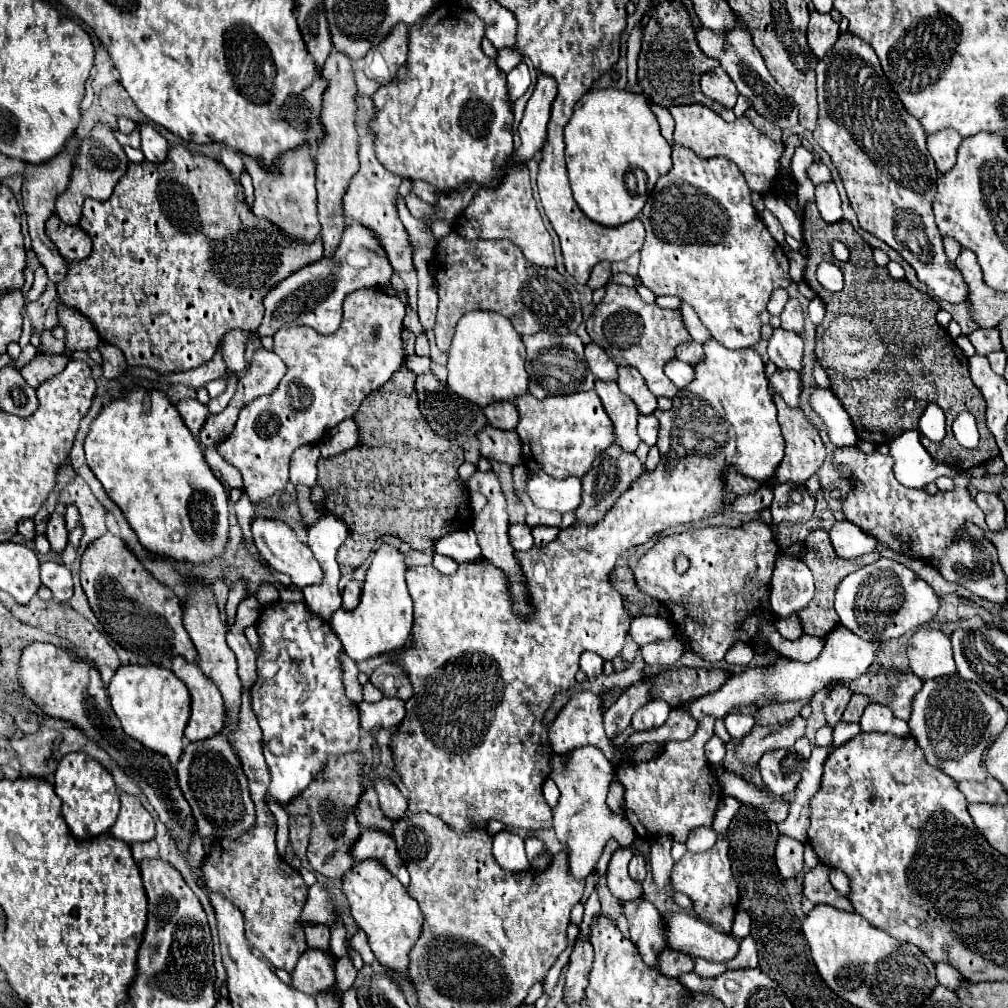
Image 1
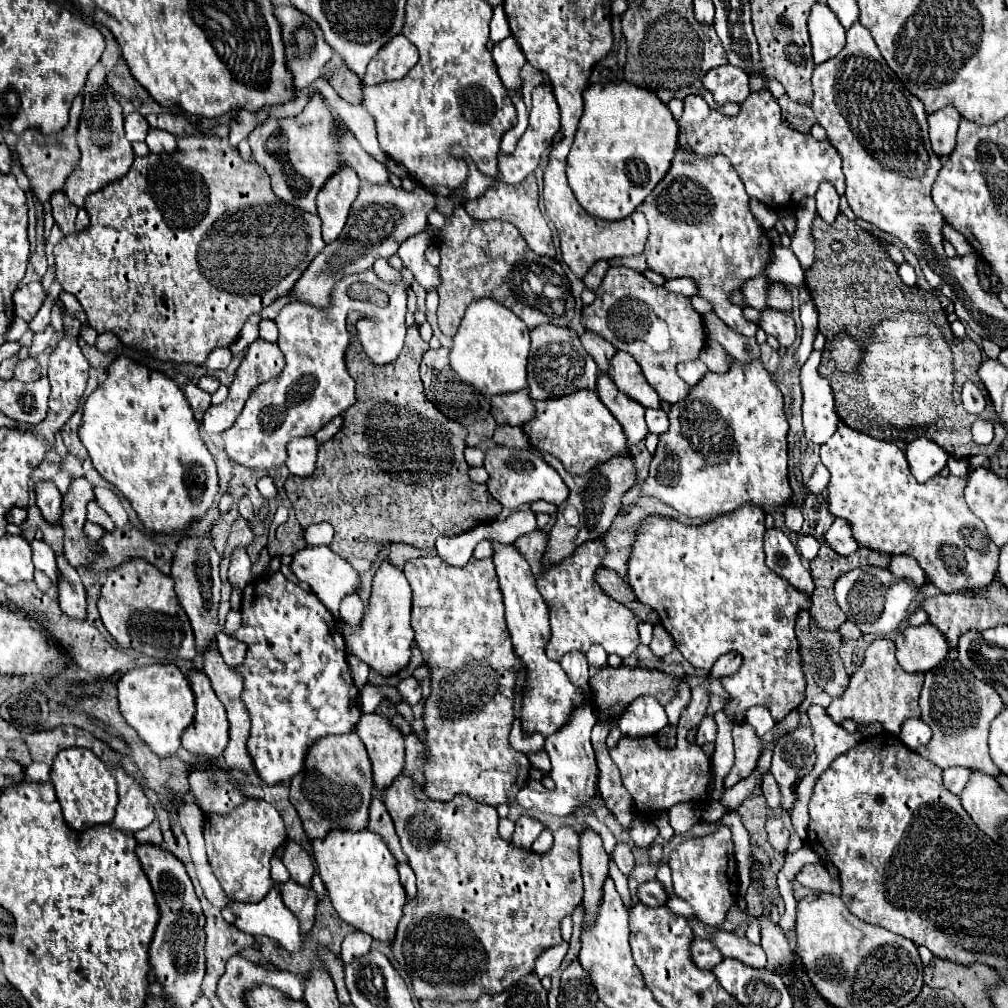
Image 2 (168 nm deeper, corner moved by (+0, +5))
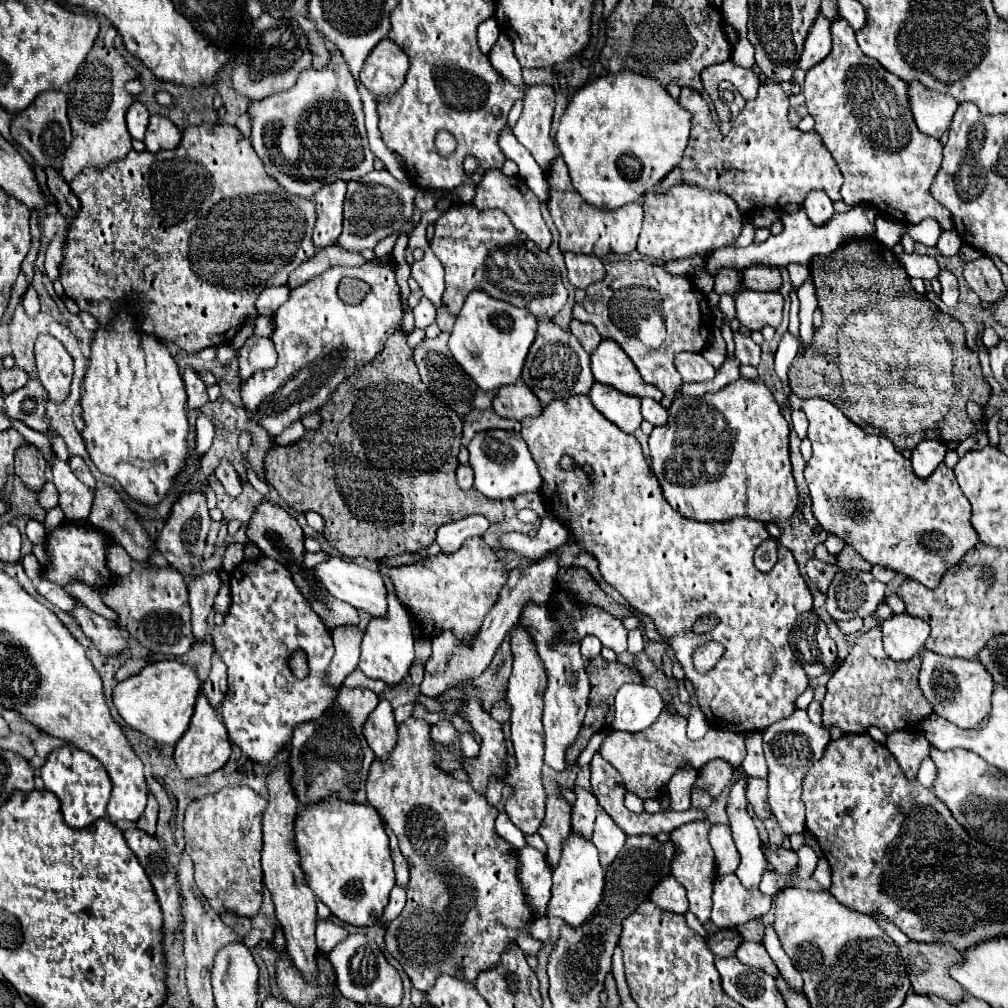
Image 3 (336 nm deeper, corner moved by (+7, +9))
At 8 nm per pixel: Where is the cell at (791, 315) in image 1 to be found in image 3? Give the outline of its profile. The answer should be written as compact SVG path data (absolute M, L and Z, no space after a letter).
M753 265L743 271L743 285L753 291L775 291L781 287L781 273L775 267Z

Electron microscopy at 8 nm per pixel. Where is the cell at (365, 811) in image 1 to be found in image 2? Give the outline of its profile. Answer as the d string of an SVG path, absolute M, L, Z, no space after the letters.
M374 795L372 801L370 801L370 817L368 817L368 829L372 829L374 833L378 833L384 843L388 845L388 849L392 851L392 855L398 859L398 861L406 861L404 859L404 853L400 849L400 843L398 843L398 835L394 831L394 823L390 819L390 813L386 811L384 807L384 801Z

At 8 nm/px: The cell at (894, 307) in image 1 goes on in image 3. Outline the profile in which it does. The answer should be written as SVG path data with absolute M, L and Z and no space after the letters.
M877 239L849 241L831 255L813 259L811 275L823 311L823 325L815 329L813 341L803 347L789 367L791 391L797 397L827 399L866 433L890 439L898 451L911 450L924 439L951 443L965 441L975 433L965 405L969 400L989 402L991 387L981 375L977 355L965 345L965 329L909 285L909 275L887 245Z

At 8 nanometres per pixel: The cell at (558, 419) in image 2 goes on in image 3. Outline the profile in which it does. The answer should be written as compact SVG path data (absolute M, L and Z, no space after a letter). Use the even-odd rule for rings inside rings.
M585 395L551 401L539 417L523 419L521 437L539 467L543 479L541 497L547 505L547 513L569 527L575 543L597 559L601 577L613 585L635 611L653 619L657 633L667 639L667 645L683 667L685 679L693 683L699 709L707 723L713 729L751 733L763 731L775 721L789 717L795 711L797 697L809 687L809 677L795 661L787 637L797 617L813 607L813 595L799 573L792 553L780 544L775 567L769 573L755 569L753 553L763 539L771 537L765 523L755 519L701 523L677 513L663 497L661 485L653 475L639 441L617 429L611 421L605 421ZM563 455L571 455L577 461L577 467L563 471L559 467ZM583 465L591 467L591 475L583 471ZM561 509L565 509L569 517L561 517ZM703 615L715 615L719 623L707 633L695 633L693 625ZM711 639L719 641L725 647L725 653L709 673L701 675L693 669L691 653L695 647Z

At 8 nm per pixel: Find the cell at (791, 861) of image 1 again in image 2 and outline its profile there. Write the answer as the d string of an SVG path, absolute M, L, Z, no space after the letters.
M770 817L766 821L766 833L768 833L768 841L774 847L774 851L780 853L780 855L786 855L788 841L790 841L790 831L782 825L782 821L776 819L776 817Z

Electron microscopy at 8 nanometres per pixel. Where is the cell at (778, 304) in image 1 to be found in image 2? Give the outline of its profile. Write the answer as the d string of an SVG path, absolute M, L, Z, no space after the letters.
M754 277L752 281L748 281L748 285L742 289L746 303L754 309L760 309L760 311L766 309L768 307L766 299L768 299L770 285L772 285L772 281L768 281L766 277Z

